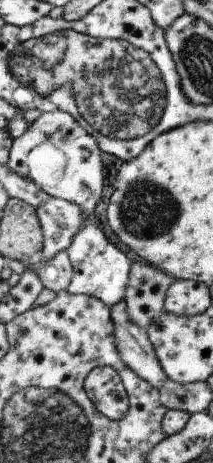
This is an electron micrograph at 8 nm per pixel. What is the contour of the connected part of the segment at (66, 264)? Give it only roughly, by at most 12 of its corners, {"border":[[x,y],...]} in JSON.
{"border":[[67,251],[51,260],[35,254],[26,275],[40,274],[44,287],[63,293],[74,280]]}

